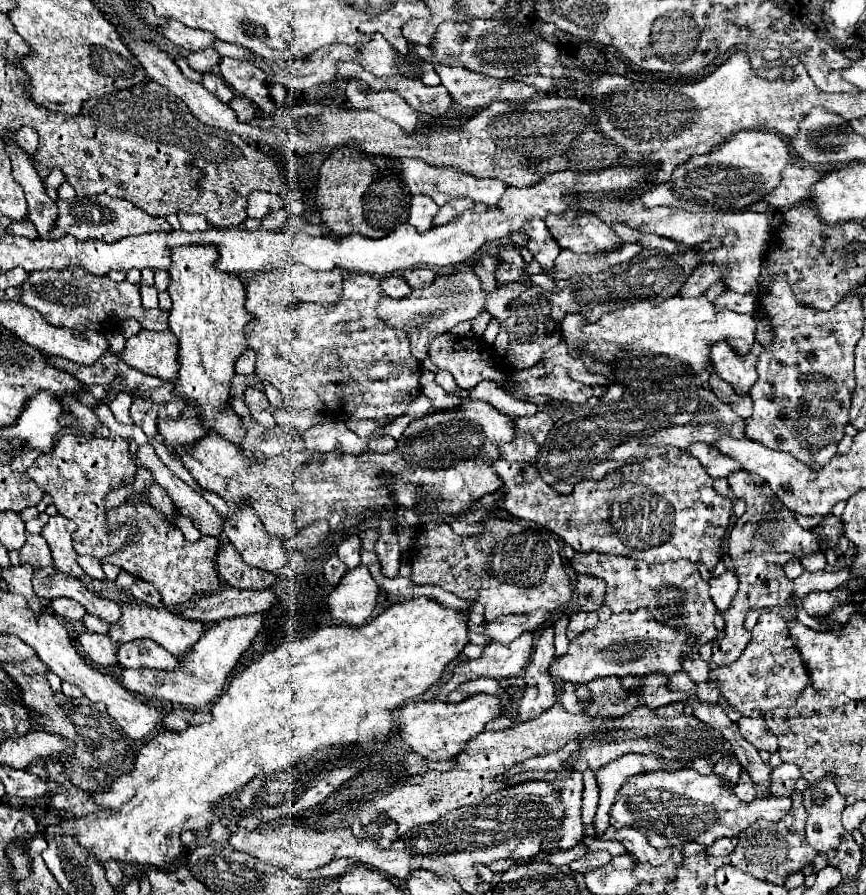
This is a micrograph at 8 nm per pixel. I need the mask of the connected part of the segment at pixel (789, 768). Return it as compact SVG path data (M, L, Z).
M780 765L778 769L772 769L772 779L770 779L772 795L788 797L798 777L800 777L800 769L796 765Z

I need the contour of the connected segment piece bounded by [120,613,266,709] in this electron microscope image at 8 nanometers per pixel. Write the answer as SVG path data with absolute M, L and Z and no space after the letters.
M266 613L258 615L240 615L234 619L220 619L218 623L212 623L212 627L200 637L196 643L196 649L190 649L188 653L198 653L186 657L178 669L174 671L158 671L158 669L122 669L120 673L120 683L138 695L144 695L148 699L156 701L170 701L172 705L182 705L182 707L206 707L210 705L224 687L226 675L230 669L238 663L240 655L252 645L252 639L258 635L262 629Z

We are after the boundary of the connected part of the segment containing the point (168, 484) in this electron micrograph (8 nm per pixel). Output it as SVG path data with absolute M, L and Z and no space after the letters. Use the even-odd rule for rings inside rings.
M150 443L138 447L138 459L140 459L140 467L152 473L156 483L170 495L176 509L182 515L190 517L198 525L202 535L214 535L214 537L220 535L222 517L214 511L214 507L200 493L190 489L182 479L174 477L174 473L160 461L160 457L156 455Z

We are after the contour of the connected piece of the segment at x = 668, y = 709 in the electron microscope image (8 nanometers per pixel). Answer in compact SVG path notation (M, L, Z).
M674 703L674 705L666 705L654 711L656 717L678 717L684 713L684 705L682 703Z

